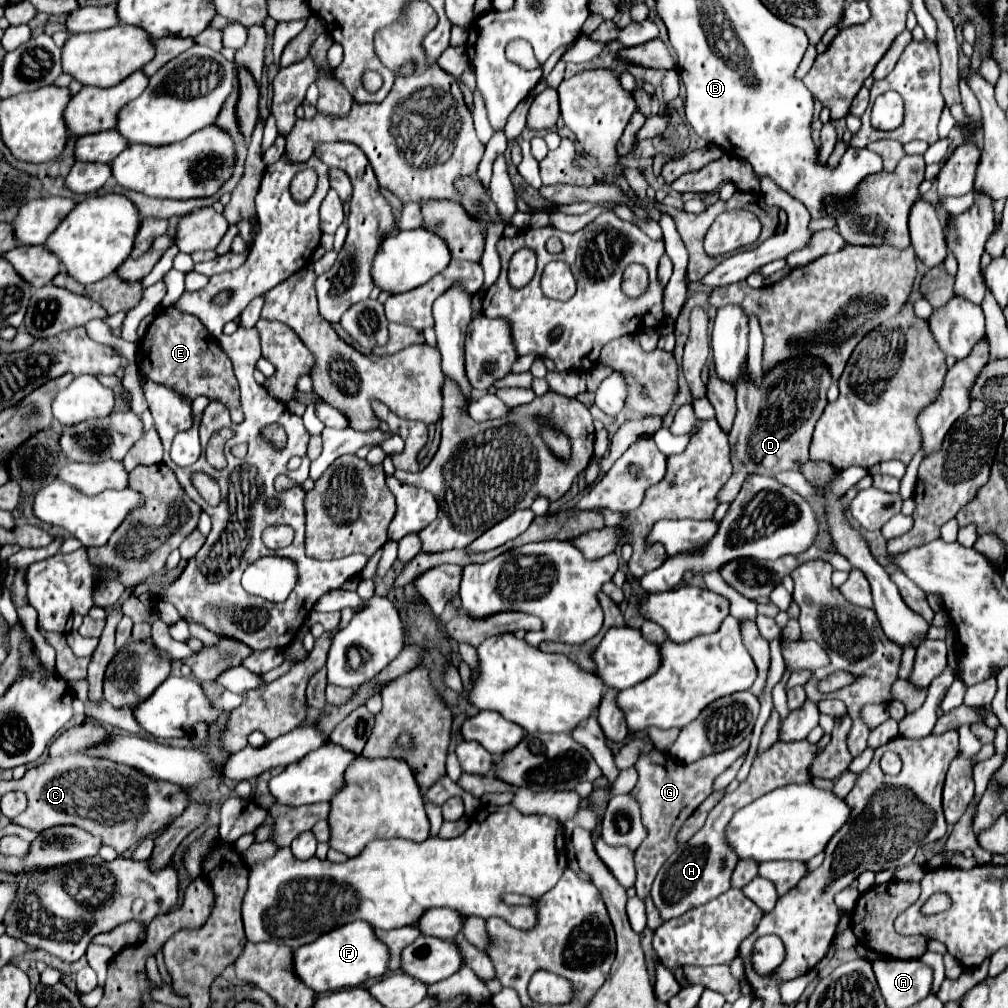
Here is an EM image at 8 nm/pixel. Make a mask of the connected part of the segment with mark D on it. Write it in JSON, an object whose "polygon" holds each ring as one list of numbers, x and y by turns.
{"polygon":[[798,356,798,358,790,358,790,360,776,364,772,370,768,370,764,374,760,386,756,386,750,378,748,360,744,362,744,370,740,370,740,382,738,382,738,414,736,414,734,428,730,432,734,474,718,492,718,502,732,504,734,498,738,496,744,480,750,474,764,474,764,476,774,478,776,474,780,474,784,470,800,470,800,466,810,460,808,458,810,438,812,438,812,432,814,432,818,418,824,412,826,392,828,392,830,384,832,384,832,374,830,374,826,362,822,358,816,358,816,356]]}

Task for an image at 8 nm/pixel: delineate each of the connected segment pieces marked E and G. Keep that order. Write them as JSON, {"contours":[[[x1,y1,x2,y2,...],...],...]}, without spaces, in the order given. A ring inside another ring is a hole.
{"contours":[[[174,306,160,310,154,322,148,326,144,340,140,340,138,344,136,364,140,374,148,376,152,382,174,390,186,400,206,396,210,402,222,402,230,408,234,424,242,422,240,388,232,370,232,362,226,358,224,350,220,350,216,338,194,314,182,312]],[[746,738,734,748,728,748,724,752,712,754,708,758,702,758,696,764,690,766,680,766,672,762,672,758,666,752,652,750,648,754,642,754,638,762,634,764,638,770,638,784,634,786,632,794,640,798,640,808,642,808,642,822,644,828,648,830,648,836,644,838,644,844,638,846,636,850,636,894,644,900,646,912,648,912,648,928,656,930,662,924,662,918,650,898,650,886,662,868,662,864,668,860,668,856,678,848,676,844,676,834,682,828,684,820,690,818,690,814,712,794,712,782,716,776,720,776,734,760,744,756,750,748,750,740]]]}

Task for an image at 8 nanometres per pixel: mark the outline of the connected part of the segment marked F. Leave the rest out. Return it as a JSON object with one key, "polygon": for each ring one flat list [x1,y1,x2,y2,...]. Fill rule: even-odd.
{"polygon":[[350,922,322,934,314,942,300,946,292,952,292,966,296,978,314,990,316,994,336,992,342,988,362,986,370,980,382,978,386,974,388,948,380,942,372,930,372,926,364,926,364,922]]}

